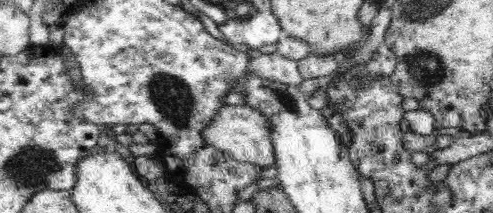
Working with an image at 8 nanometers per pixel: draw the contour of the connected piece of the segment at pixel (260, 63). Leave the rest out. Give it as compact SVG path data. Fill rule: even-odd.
M279 52L257 54L248 62L248 68L264 79L298 86L303 82L297 61L285 58Z

